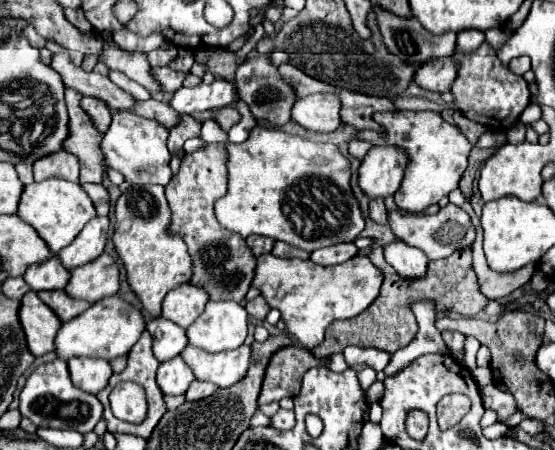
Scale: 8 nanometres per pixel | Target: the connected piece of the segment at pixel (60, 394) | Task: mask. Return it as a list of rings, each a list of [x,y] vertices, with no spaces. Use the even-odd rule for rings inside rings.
[[[60,358],[38,366],[26,380],[24,390],[20,392],[20,414],[30,418],[38,428],[60,428],[60,430],[76,430],[86,434],[94,430],[96,422],[102,418],[100,400],[94,394],[82,392],[70,380],[68,364]]]

